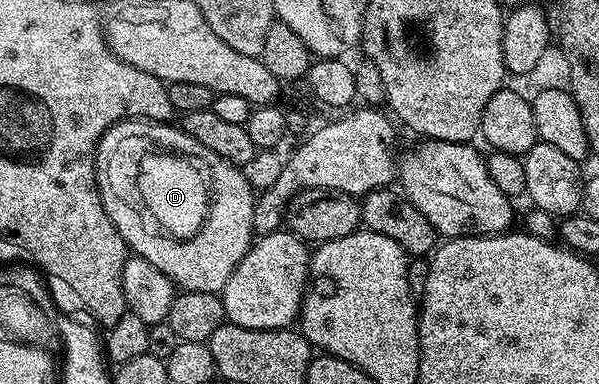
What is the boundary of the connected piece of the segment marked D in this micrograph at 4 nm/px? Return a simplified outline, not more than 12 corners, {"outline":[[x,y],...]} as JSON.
{"outline":[[150,152],[141,200],[164,233],[209,220],[207,178],[188,158]]}

